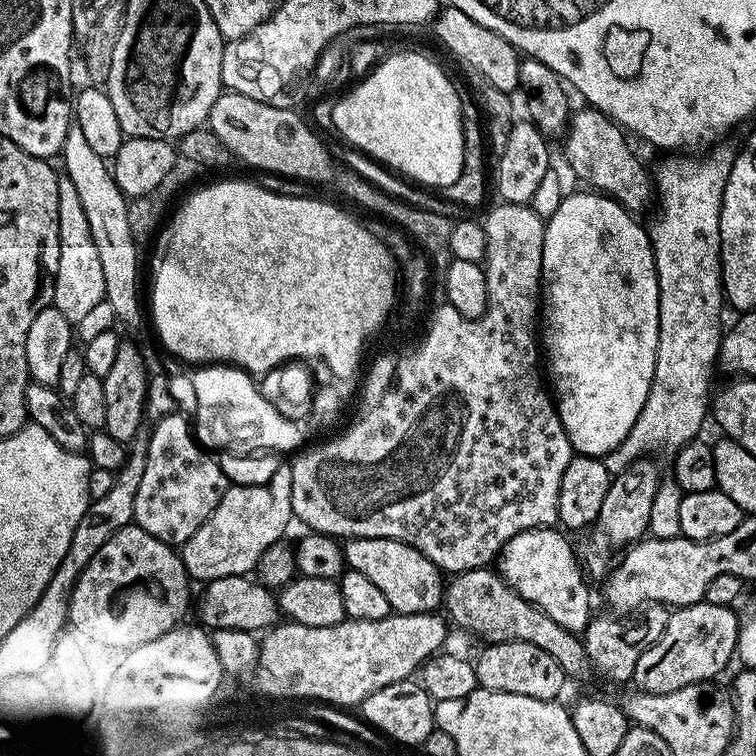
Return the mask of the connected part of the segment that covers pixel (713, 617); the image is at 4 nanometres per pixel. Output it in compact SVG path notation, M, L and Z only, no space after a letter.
M691 604L685 608L675 609L668 617L668 625L658 638L638 658L638 666L634 666L631 683L639 691L649 694L670 694L670 690L682 690L682 686L690 686L701 682L711 681L737 655L736 641L740 639L742 627L741 617L736 617L737 609L732 606L714 606L713 604Z

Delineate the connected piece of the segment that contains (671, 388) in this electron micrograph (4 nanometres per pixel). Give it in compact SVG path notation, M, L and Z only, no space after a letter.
M721 143L713 147L709 156L691 160L688 154L672 154L669 160L654 168L654 192L658 197L660 213L656 221L647 225L648 239L652 242L652 253L658 274L658 350L654 378L646 406L638 414L638 422L630 426L630 434L607 456L603 457L606 470L617 474L640 457L654 452L675 453L677 448L690 443L701 435L700 427L710 416L710 393L712 388L712 367L715 369L720 354L720 343L724 341L726 323L720 315L726 309L724 275L720 272L720 215L722 194L730 178L730 170L736 161L737 149Z

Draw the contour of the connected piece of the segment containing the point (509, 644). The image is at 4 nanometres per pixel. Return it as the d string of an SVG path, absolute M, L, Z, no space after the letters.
M507 640L501 644L488 644L480 652L480 657L475 657L476 683L479 687L498 690L506 694L522 694L526 698L539 700L556 700L559 692L566 685L566 677L562 666L546 654L538 646L530 642Z

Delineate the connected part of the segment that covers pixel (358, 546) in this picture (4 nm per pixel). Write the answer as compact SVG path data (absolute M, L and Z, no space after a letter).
M353 536L343 541L342 547L347 567L358 574L366 574L370 582L375 582L381 588L382 594L386 594L393 613L436 612L443 605L446 587L445 573L414 546L401 540Z

